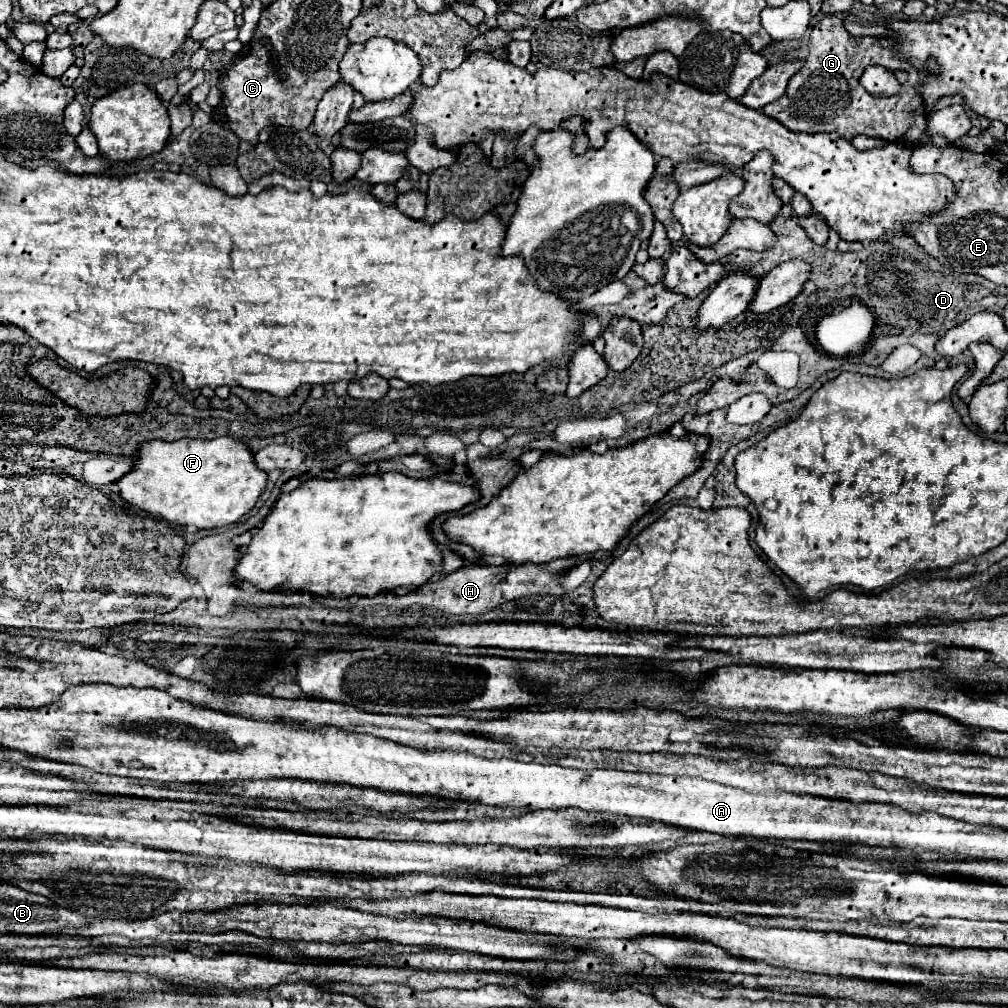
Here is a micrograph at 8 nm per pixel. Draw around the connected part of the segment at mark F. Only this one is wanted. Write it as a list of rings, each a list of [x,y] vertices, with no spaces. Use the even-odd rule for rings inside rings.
[[[229,436],[215,440],[191,440],[191,438],[181,438],[175,442],[151,440],[143,442],[143,446],[139,446],[137,452],[139,454],[133,462],[133,468],[123,478],[119,478],[117,484],[119,496],[133,508],[139,508],[147,514],[153,514],[173,524],[195,526],[197,530],[211,530],[235,524],[255,506],[267,482],[267,474],[259,470],[253,462],[253,452],[243,442],[233,440]]]

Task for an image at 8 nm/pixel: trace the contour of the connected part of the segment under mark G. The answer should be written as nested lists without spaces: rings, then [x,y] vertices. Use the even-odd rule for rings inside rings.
[[[823,16],[811,32],[809,56],[805,66],[789,80],[787,92],[775,102],[767,104],[763,112],[777,118],[793,132],[837,132],[841,138],[851,140],[857,134],[881,138],[887,142],[913,142],[899,146],[947,146],[949,142],[935,134],[927,134],[927,114],[923,110],[923,98],[919,98],[919,80],[923,74],[911,68],[903,58],[895,58],[895,46],[891,38],[865,36],[861,42],[843,28],[843,18]],[[879,64],[891,70],[905,70],[909,74],[907,84],[893,98],[875,98],[859,84],[859,76],[865,66]]]

